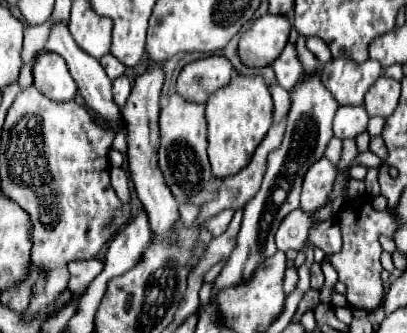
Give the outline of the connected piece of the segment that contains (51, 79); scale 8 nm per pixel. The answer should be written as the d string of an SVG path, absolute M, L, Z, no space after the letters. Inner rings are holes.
M47 50L35 52L33 84L39 92L57 102L73 100L77 94L75 80L71 80L71 74L67 72L67 62Z

